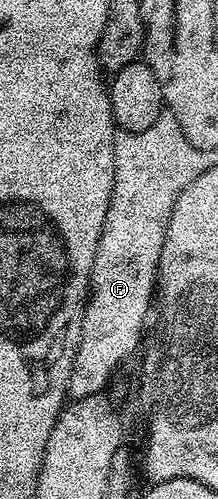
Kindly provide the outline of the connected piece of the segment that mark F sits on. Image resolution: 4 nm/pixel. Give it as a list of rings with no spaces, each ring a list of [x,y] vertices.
[[[163,109],[162,114],[156,116],[156,121],[149,128],[144,128],[144,132],[118,130],[115,133],[114,187],[108,204],[108,216],[104,220],[102,235],[98,241],[94,271],[90,274],[90,293],[86,303],[86,314],[82,318],[82,335],[70,377],[68,394],[71,399],[103,393],[118,365],[134,349],[137,351],[143,341],[142,329],[146,326],[146,313],[150,310],[150,301],[155,301],[156,298],[158,265],[166,226],[170,223],[174,201],[191,179],[189,173],[176,174],[176,170],[178,164],[187,162],[189,154],[192,154],[192,147],[188,144],[184,132],[180,132],[176,116],[172,116],[168,109]]]

